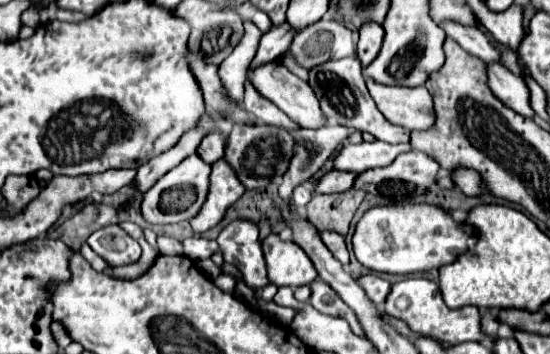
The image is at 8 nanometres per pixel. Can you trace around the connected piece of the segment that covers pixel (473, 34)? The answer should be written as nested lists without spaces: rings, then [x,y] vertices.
[[[442,21],[444,33],[460,43],[468,53],[480,57],[482,61],[500,61],[500,53],[490,45],[488,37],[480,29],[466,29],[466,25],[458,25],[458,21]]]

